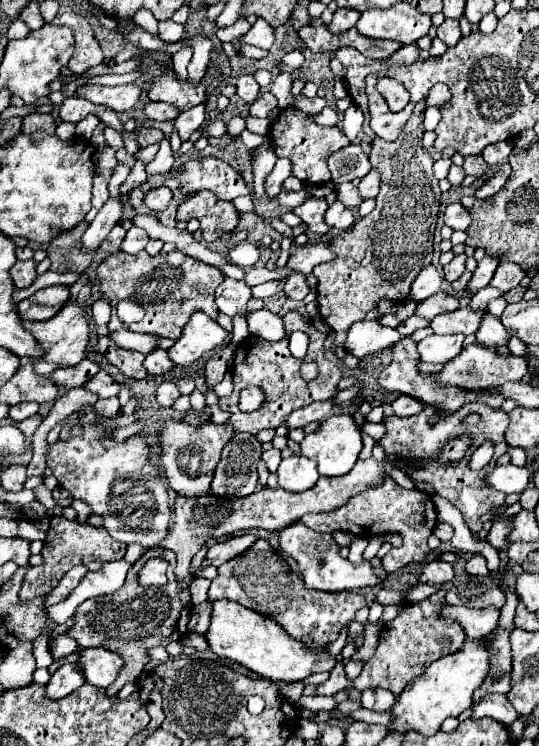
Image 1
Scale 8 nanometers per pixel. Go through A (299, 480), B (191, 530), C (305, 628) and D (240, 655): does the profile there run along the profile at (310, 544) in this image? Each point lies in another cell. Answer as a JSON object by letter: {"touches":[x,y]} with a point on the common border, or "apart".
{"A":"apart","B":{"touches":[288,526]},"C":{"touches":[322,590]},"D":"apart"}

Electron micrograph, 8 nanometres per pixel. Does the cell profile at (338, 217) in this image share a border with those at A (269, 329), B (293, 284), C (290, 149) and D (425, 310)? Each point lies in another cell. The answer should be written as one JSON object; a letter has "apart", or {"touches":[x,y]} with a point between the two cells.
{"A":"apart","B":"apart","C":"apart","D":"apart"}

